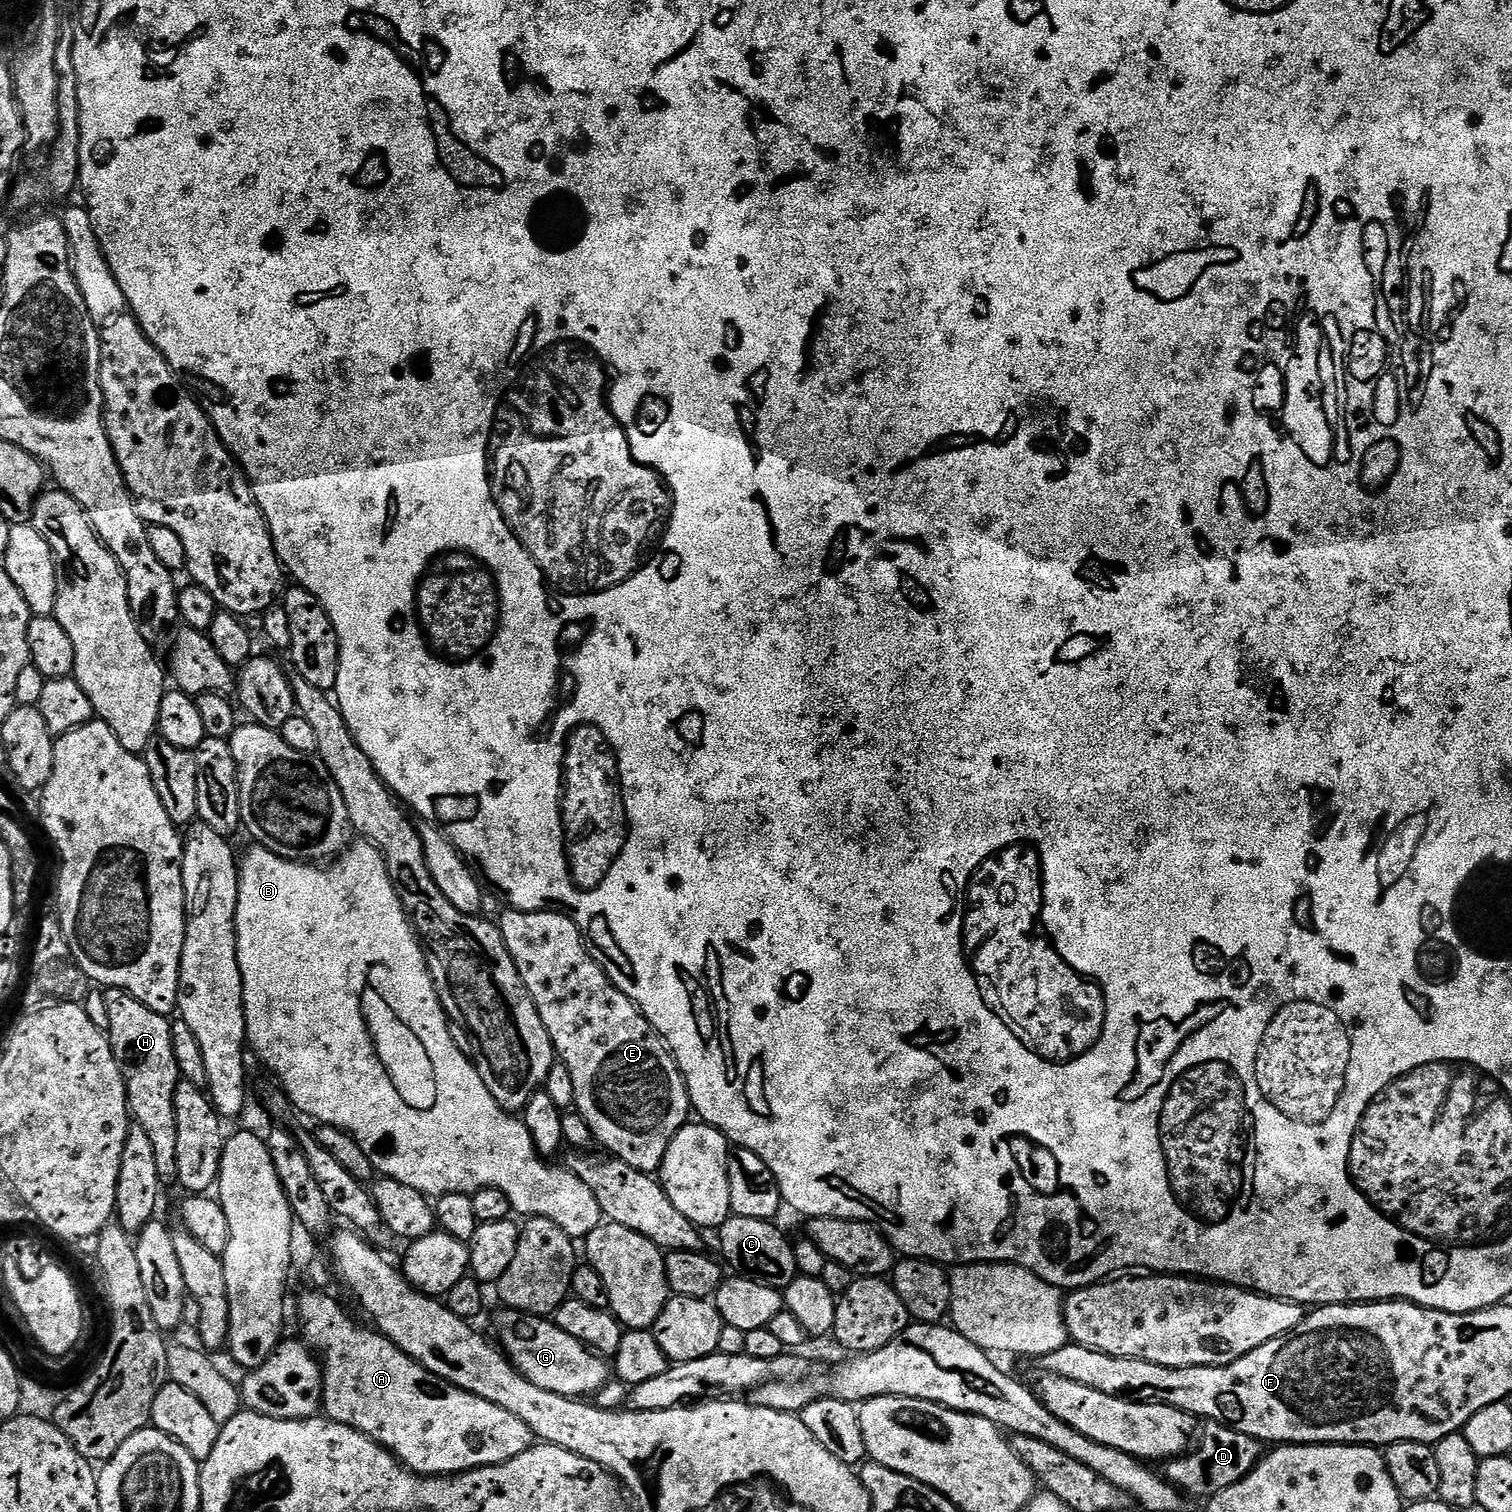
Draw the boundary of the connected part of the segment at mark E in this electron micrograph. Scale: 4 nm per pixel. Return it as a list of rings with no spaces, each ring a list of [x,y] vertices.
[[[508,908],[501,914],[500,920],[498,919],[498,927],[506,942],[506,950],[510,954],[510,958],[514,958],[514,966],[518,966],[518,974],[522,978],[526,990],[530,990],[530,994],[534,998],[534,1006],[538,1006],[538,1014],[550,1034],[552,1045],[556,1047],[559,1063],[565,1064],[570,1070],[570,1078],[574,1078],[574,1094],[576,1095],[574,1108],[590,1126],[593,1141],[597,1145],[600,1143],[608,1151],[605,1153],[611,1154],[617,1160],[626,1162],[630,1166],[649,1174],[659,1173],[660,1163],[674,1138],[674,1134],[678,1134],[678,1130],[682,1130],[690,1120],[688,1087],[684,1085],[684,1075],[680,1073],[680,1067],[677,1066],[676,1059],[668,1051],[664,1039],[656,1033],[651,1022],[642,1015],[639,1006],[625,992],[615,988],[611,978],[604,973],[602,966],[588,951],[588,945],[580,934],[580,927],[569,916],[564,916],[560,912],[520,912],[516,908]]]

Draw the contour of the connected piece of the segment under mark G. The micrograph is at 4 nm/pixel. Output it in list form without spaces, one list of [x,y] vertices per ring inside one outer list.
[[[500,1310],[496,1316],[496,1328],[500,1331],[499,1343],[504,1355],[526,1379],[534,1382],[534,1386],[542,1386],[542,1390],[573,1398],[592,1398],[610,1379],[609,1361],[578,1342],[578,1338],[570,1338],[570,1334],[551,1319]]]

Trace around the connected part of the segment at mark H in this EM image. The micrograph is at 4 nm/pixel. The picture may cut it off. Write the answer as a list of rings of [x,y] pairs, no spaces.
[[[117,988],[107,989],[104,997],[106,1014],[110,1014],[106,1035],[124,1075],[131,1119],[142,1126],[142,1130],[146,1130],[146,1135],[154,1145],[154,1159],[161,1181],[175,1181],[178,1170],[178,1126],[174,1114],[174,1090],[180,1085],[182,1077],[174,1058],[169,1017],[154,1014],[154,1010]]]

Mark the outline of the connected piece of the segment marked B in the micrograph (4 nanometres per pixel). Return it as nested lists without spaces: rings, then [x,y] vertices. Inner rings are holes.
[[[360,838],[357,841],[357,844],[356,841],[349,843],[347,849],[327,866],[287,860],[268,848],[259,846],[252,846],[239,861],[236,957],[242,970],[244,1013],[251,1051],[253,1048],[265,1066],[280,1079],[279,1087],[291,1100],[293,1109],[300,1111],[301,1108],[306,1115],[320,1120],[316,1122],[321,1125],[329,1124],[349,1132],[354,1142],[362,1146],[366,1158],[370,1158],[373,1169],[381,1177],[403,1182],[406,1186],[414,1186],[414,1190],[429,1198],[455,1192],[471,1194],[481,1188],[497,1188],[502,1190],[502,1194],[506,1194],[506,1198],[512,1204],[513,1213],[521,1212],[524,1218],[533,1216],[548,1218],[573,1238],[589,1236],[602,1223],[600,1207],[594,1194],[590,1194],[586,1182],[579,1180],[567,1168],[563,1166],[555,1168],[552,1162],[546,1162],[545,1157],[537,1152],[530,1130],[526,1130],[523,1119],[519,1115],[504,1111],[502,1106],[498,1106],[498,1102],[494,1102],[494,1094],[486,1090],[486,1082],[482,1082],[482,1074],[478,1074],[470,1056],[454,1044],[454,1038],[450,1038],[448,1029],[449,1018],[444,1013],[444,1007],[440,1005],[428,969],[428,961],[424,959],[424,949],[412,921],[402,906],[400,895],[396,893],[396,886],[390,878],[384,856],[367,840]]]

